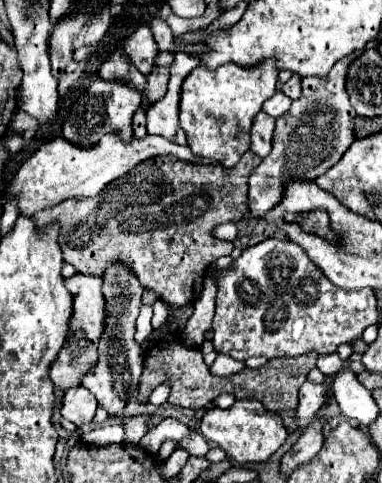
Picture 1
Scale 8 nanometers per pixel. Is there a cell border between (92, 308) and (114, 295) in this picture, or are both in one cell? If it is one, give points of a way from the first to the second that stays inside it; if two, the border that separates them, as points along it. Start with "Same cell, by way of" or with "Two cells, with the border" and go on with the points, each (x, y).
Two cells, with the border (97, 363), (99, 358), (99, 343), (102, 339), (103, 333), (105, 332), (107, 322), (107, 308), (105, 294), (103, 293), (102, 278)

